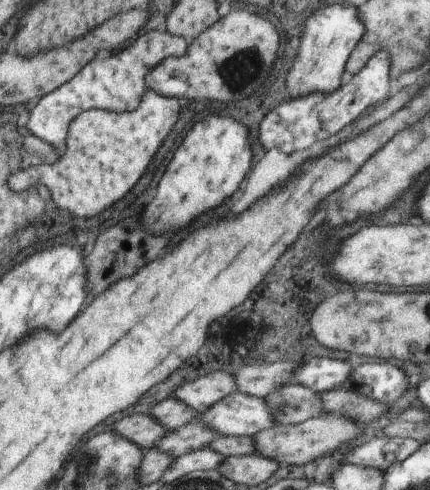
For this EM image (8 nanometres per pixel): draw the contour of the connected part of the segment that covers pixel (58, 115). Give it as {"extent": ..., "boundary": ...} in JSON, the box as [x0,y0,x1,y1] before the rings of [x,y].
{"extent":[26,31,189,153],"boundary":[[[148,31],[142,37],[134,41],[128,49],[122,49],[122,53],[108,54],[100,57],[98,61],[92,61],[77,73],[74,79],[56,88],[53,92],[44,95],[36,106],[30,111],[30,119],[26,123],[26,129],[53,145],[57,151],[63,153],[66,149],[66,137],[68,127],[74,121],[76,115],[90,109],[110,109],[110,111],[134,111],[141,105],[145,96],[145,78],[149,76],[156,65],[166,57],[182,57],[189,45],[178,35],[156,31]]]}

